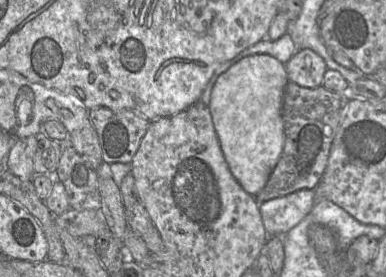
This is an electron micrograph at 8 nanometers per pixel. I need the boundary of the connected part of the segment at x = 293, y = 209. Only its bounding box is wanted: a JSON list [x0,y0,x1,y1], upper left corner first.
[259,189,316,236]

